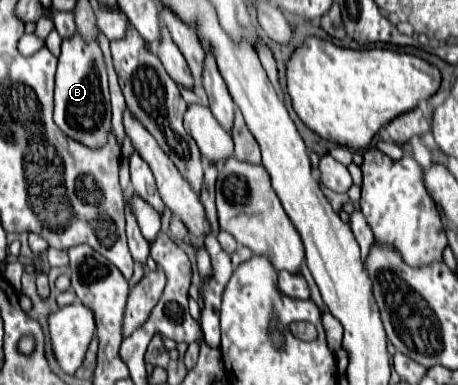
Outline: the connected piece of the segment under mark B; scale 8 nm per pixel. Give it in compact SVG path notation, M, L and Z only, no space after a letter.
M79 34L61 44L61 56L55 76L55 124L75 142L83 142L83 146L105 146L111 134L111 100L109 100L109 84L107 84L107 68L103 60L103 52L97 42L87 44Z

